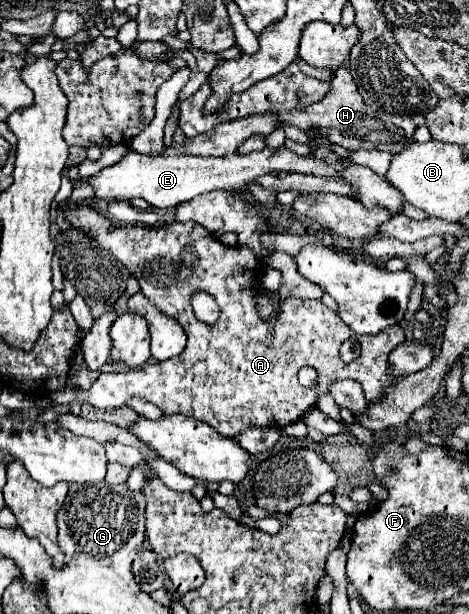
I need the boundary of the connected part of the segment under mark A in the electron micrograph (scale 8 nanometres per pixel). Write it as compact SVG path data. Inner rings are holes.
M66 204L62 206L66 220L78 228L80 232L88 234L94 238L100 248L112 252L128 270L132 276L138 278L140 292L166 316L172 316L178 320L188 336L186 348L180 356L170 358L166 362L148 362L138 370L128 370L128 372L118 372L118 374L100 374L96 382L88 390L76 390L72 386L64 386L58 392L52 392L50 398L56 404L94 404L96 408L118 408L126 406L128 396L140 396L152 404L156 404L164 414L186 414L192 416L208 426L212 426L216 432L220 432L226 438L232 438L240 434L242 428L254 426L254 428L284 428L292 422L296 422L302 414L306 414L314 404L316 404L316 394L318 392L328 392L328 386L338 380L338 378L350 378L356 380L368 402L376 402L384 388L394 382L394 378L388 380L386 368L388 368L388 354L404 342L404 330L396 324L380 334L374 336L356 336L342 324L340 316L326 308L320 300L300 300L300 298L288 298L280 304L280 310L276 316L270 320L260 320L256 314L256 296L262 294L260 286L250 284L250 282L260 282L262 278L262 264L250 252L248 248L242 246L224 246L216 236L210 236L206 228L198 224L182 224L182 222L172 222L164 226L116 226L104 216L100 216L96 210L84 204ZM196 290L204 290L210 294L216 304L220 306L220 318L214 324L204 324L194 316L192 310L192 296ZM354 338L360 344L360 356L352 362L342 362L338 348L344 340ZM302 366L312 366L320 374L320 384L318 388L310 390L298 384L298 370Z

